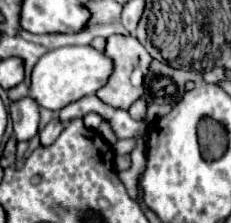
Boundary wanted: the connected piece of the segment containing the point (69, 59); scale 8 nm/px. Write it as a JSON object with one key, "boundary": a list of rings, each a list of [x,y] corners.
{"boundary":[[[64,46],[64,48],[56,48],[46,52],[38,64],[34,66],[32,72],[32,86],[30,86],[30,96],[44,108],[48,110],[62,110],[64,106],[68,106],[70,102],[76,102],[84,96],[96,94],[106,80],[110,78],[114,70],[112,60],[104,54],[98,52],[92,46]]]}

